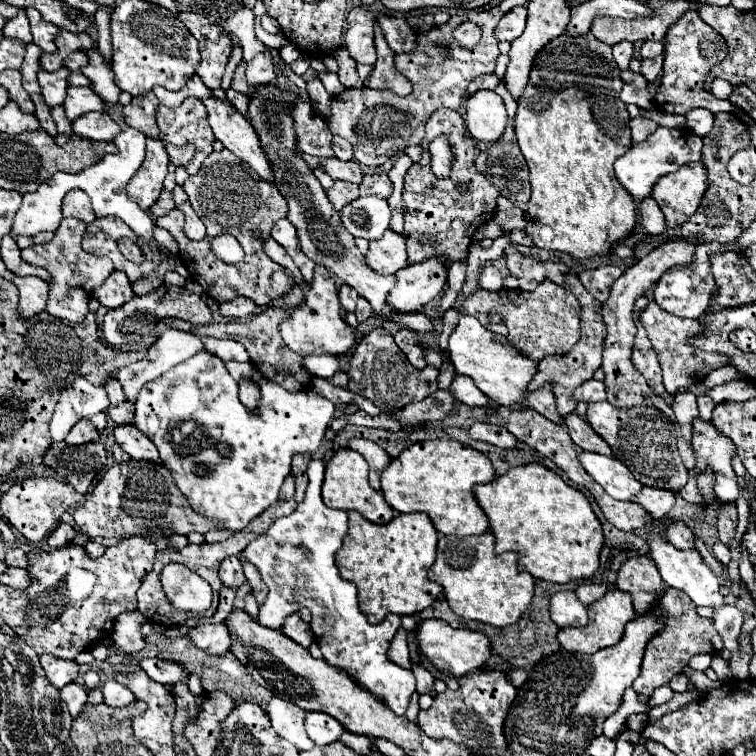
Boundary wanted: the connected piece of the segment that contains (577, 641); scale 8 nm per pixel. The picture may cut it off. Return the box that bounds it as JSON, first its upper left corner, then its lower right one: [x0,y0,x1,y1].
[557,590,635,654]

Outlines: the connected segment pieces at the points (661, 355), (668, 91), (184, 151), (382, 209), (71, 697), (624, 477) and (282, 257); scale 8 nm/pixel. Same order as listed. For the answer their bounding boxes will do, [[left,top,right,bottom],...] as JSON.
[[641,300,725,394],[655,12,739,114],[167,144,193,166],[339,196,391,240],[61,682,89,718],[579,452,643,500],[263,238,303,284]]

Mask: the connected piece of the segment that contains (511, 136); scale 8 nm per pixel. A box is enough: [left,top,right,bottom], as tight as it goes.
[475,80,531,210]

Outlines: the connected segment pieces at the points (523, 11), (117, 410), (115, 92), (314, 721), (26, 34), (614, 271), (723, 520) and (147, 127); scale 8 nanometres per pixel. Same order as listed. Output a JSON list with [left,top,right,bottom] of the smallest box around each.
[[495,6,527,42],[107,402,135,424],[81,46,121,104],[307,712,345,746],[3,10,31,44],[579,266,623,302],[717,502,737,544],[123,92,159,138]]

